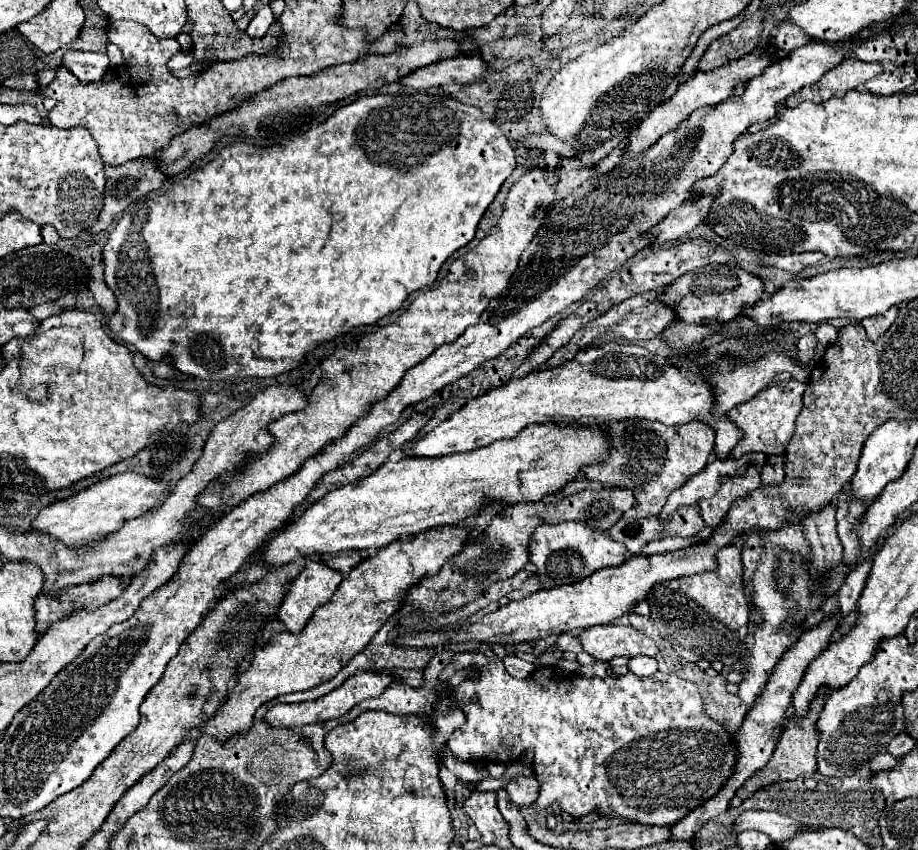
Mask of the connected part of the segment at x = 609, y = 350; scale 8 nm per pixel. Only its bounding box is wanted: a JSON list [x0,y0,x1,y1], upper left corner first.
[402,342,742,460]

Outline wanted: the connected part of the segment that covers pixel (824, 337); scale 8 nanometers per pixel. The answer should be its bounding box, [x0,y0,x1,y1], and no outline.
[816,324,838,356]

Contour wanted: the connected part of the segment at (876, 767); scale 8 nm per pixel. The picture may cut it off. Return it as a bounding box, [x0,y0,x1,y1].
[870,752,900,772]

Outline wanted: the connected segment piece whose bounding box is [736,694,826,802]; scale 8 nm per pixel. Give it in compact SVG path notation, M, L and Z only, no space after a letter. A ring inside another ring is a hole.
M820 696L810 704L810 710L804 718L800 718L798 722L788 720L786 722L786 730L782 732L778 744L776 744L776 750L772 754L772 758L768 760L768 764L758 770L738 792L736 792L736 798L742 802L746 798L750 798L752 794L756 794L756 790L764 788L764 786L770 786L774 782L780 782L780 780L796 780L800 774L814 774L816 772L816 746L818 746L818 740L820 740L820 734L816 732L816 720L818 720L818 714L822 710L822 704L824 704L826 696Z

